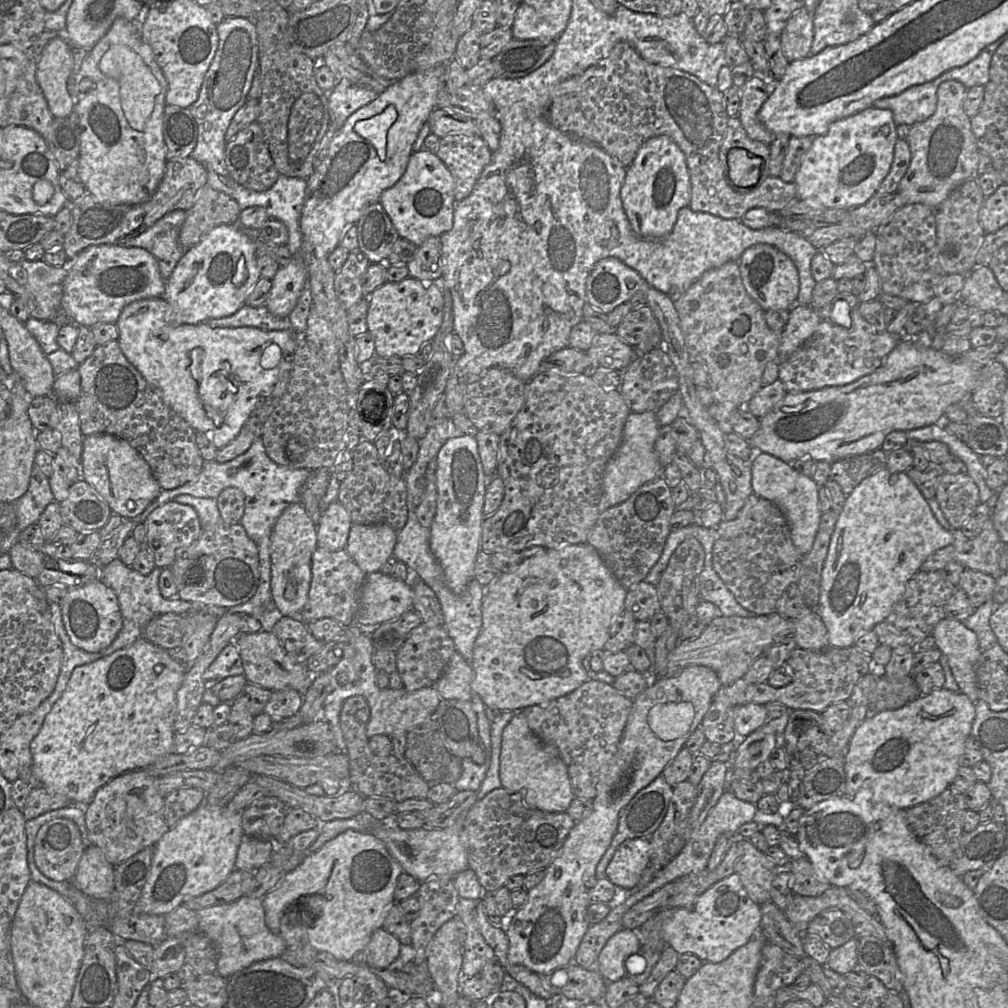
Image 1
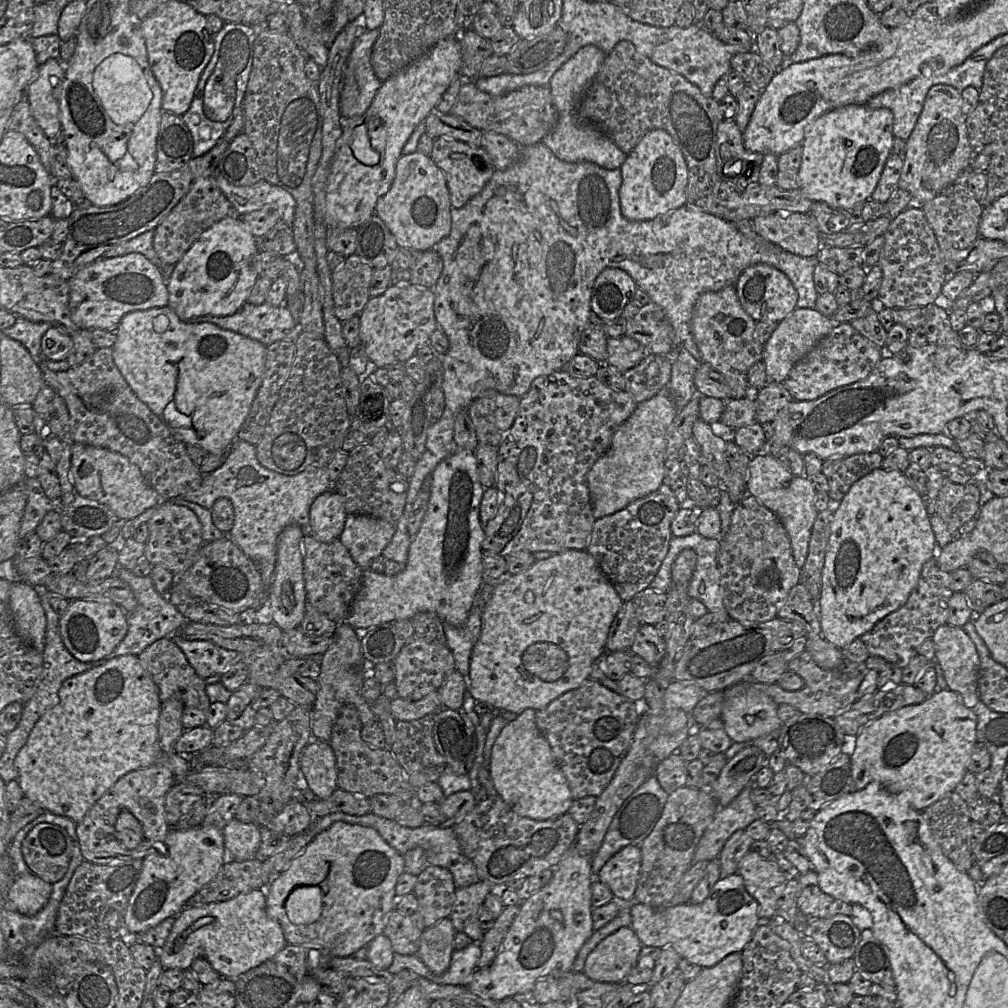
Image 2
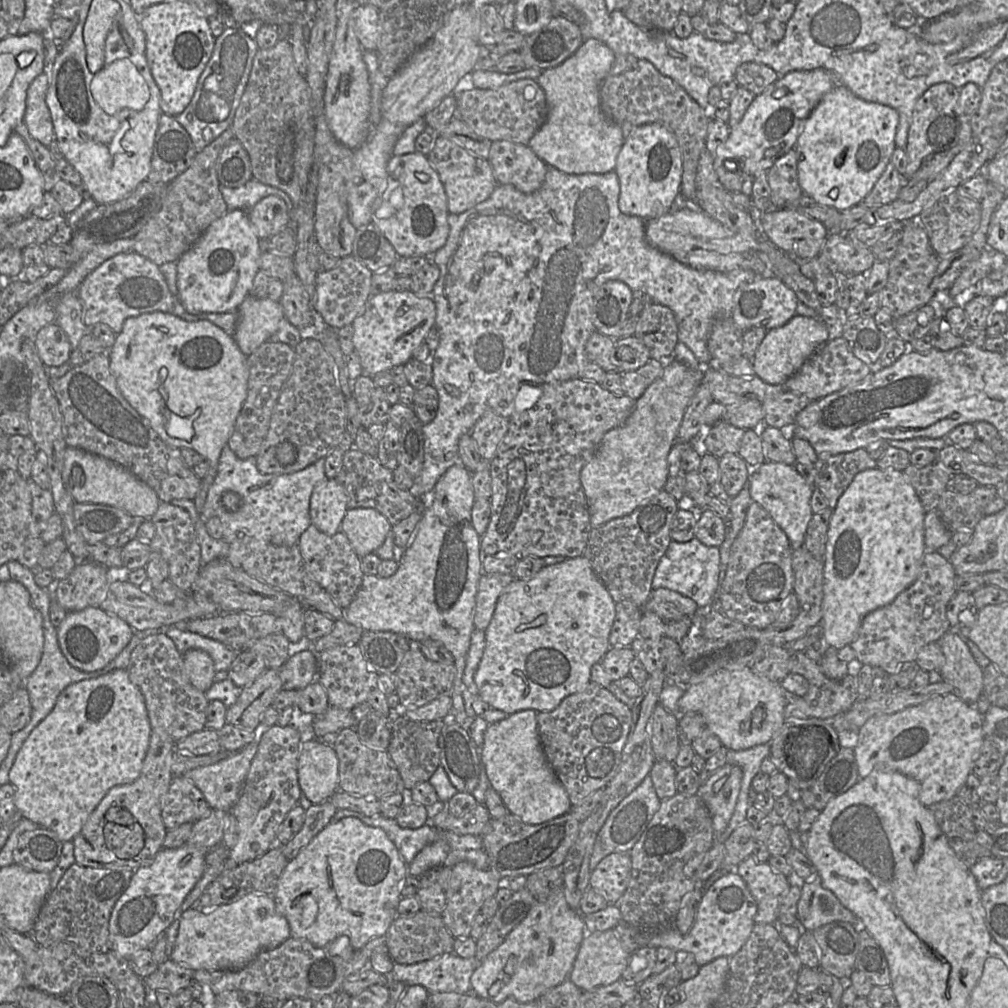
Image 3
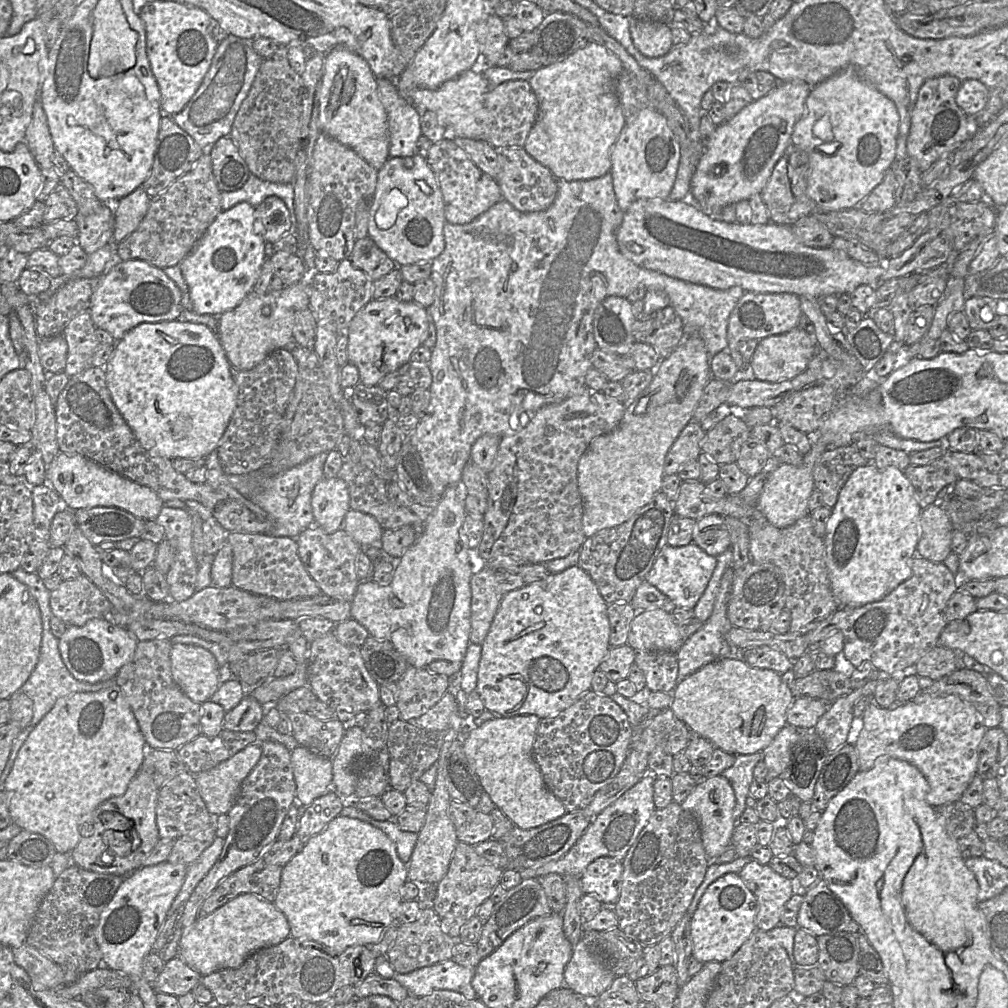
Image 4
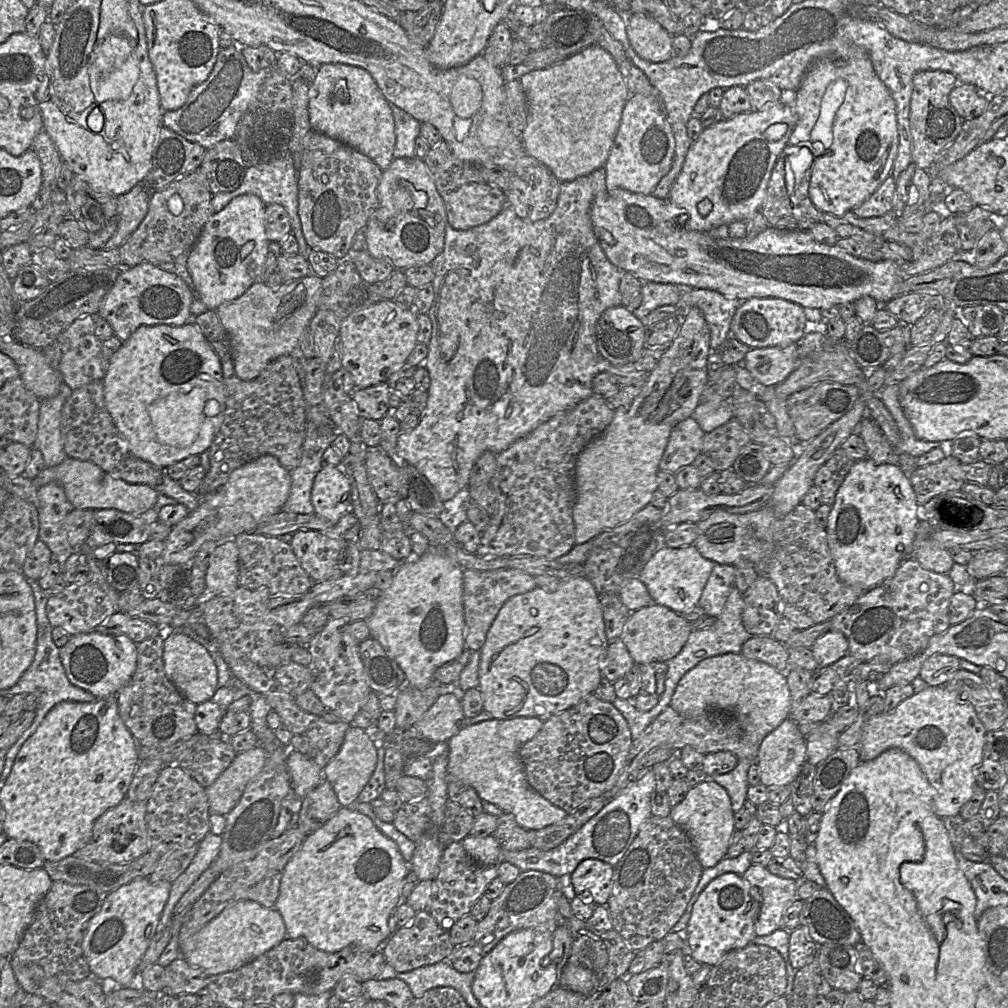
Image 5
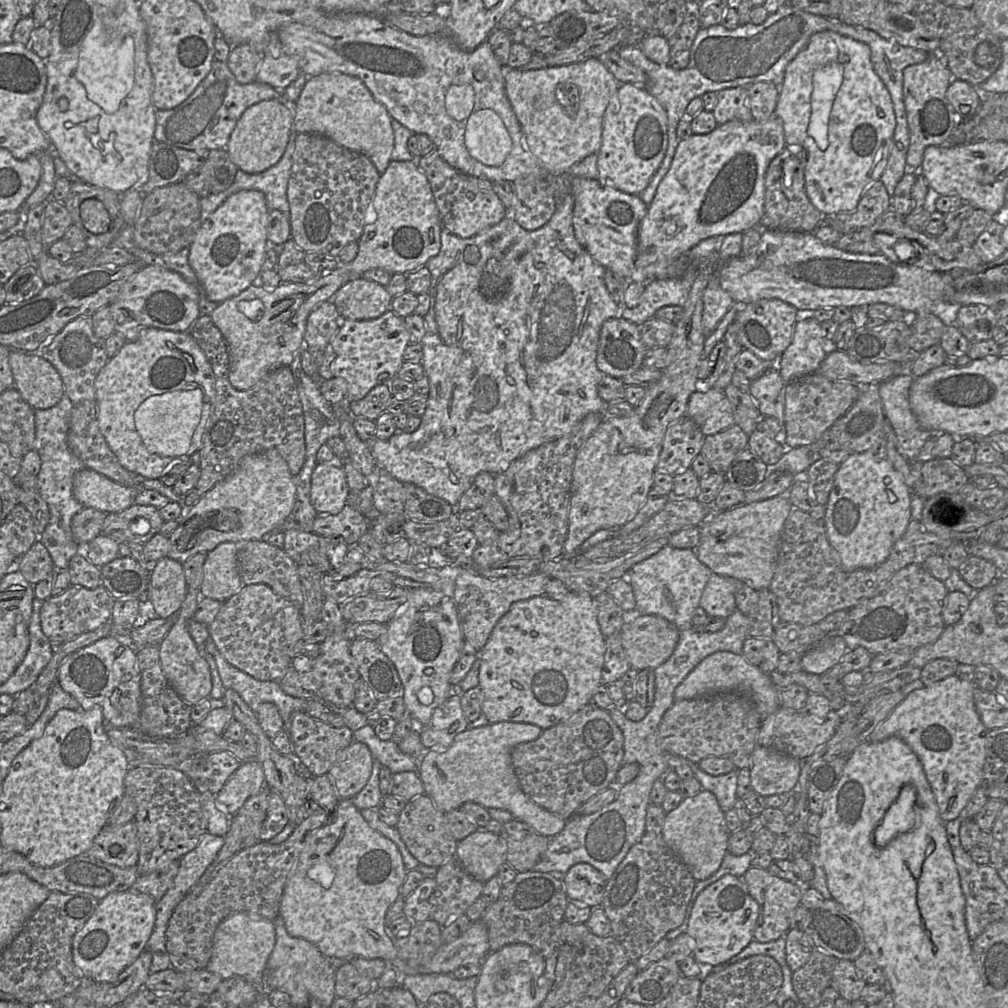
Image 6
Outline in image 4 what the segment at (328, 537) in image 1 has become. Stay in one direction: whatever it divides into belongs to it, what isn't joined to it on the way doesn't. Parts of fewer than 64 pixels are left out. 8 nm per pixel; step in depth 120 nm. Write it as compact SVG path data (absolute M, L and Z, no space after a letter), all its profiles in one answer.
M339 477L323 478L315 486L311 497L314 525L331 534L341 529L350 510L347 484Z

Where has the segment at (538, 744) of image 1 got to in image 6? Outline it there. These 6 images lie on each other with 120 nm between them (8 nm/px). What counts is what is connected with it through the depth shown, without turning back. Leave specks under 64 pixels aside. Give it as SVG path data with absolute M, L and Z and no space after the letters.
M498 722L489 723L486 726L475 729L467 729L459 733L447 751L427 750L419 760L417 772L423 782L424 793L444 813L459 809L466 802L475 802L486 809L497 808L506 810L514 816L514 819L528 824L541 835L549 838L557 835L563 830L567 820L541 808L523 792L511 760L512 749L516 745L537 739L542 731L539 726L530 723Z

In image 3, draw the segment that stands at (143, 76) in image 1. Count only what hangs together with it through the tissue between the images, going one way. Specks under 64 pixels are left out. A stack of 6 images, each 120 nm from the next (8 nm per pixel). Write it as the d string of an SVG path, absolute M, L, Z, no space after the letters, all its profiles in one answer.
M128 58L115 60L95 73L91 82L91 93L97 104L111 116L123 109L140 111L150 99L146 81Z

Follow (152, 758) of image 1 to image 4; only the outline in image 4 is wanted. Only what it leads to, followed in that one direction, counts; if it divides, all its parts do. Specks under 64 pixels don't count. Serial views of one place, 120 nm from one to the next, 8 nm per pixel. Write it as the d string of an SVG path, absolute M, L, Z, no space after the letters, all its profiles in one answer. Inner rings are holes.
M118 686L59 698L19 749L5 781L9 813L22 830L49 839L57 853L71 852L80 841L80 826L105 800L123 795L141 769L148 750L133 711ZM257 741L215 767L193 774L206 808L213 816L230 811L242 783L258 763L261 754L262 743Z

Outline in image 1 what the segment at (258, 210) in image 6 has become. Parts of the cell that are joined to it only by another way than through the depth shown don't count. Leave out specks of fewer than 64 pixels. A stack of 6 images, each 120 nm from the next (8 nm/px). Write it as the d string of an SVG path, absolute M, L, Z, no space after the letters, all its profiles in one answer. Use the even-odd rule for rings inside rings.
M234 225L212 228L196 245L185 250L166 281L164 297L170 304L170 322L199 324L237 312L261 278L256 257L256 243ZM241 257L244 258L246 279L236 286L232 279Z

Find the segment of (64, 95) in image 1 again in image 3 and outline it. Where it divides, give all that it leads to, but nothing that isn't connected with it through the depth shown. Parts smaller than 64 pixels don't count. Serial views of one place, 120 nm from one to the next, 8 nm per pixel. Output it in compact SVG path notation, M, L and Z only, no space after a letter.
M47 68L30 84L24 114L24 122L29 134L46 147L55 139L51 113L46 104L48 87L49 71Z

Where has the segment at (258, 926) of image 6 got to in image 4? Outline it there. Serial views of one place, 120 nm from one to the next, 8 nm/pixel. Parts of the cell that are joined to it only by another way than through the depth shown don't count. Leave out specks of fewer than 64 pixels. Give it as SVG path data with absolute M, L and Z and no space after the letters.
M240 894L213 913L197 918L192 925L183 928L178 945L178 955L188 966L202 976L226 968L238 968L245 960L260 949L275 946L290 937L290 924L287 917L273 902L253 894Z

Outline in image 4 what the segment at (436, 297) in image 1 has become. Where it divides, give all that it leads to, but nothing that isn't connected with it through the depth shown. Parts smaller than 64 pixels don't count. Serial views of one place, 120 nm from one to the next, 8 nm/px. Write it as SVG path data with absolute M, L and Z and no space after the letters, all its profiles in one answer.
M395 296L370 300L355 314L346 330L348 362L357 367L360 383L379 385L387 374L408 364L412 353L422 346L429 323L427 308L414 301L401 301Z

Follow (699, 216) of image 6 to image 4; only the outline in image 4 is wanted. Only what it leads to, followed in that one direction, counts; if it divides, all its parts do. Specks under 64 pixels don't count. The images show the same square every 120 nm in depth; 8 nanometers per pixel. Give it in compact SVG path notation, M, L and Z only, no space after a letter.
M803 81L780 82L761 99L753 100L733 118L717 126L695 166L689 199L709 216L726 205L761 193L774 166L791 145L794 126L804 116L811 89Z

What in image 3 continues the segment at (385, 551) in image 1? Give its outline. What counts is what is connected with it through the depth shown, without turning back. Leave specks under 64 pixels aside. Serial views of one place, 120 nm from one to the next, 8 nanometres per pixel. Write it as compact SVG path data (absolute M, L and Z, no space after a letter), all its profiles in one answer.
M374 508L348 509L340 528L360 558L375 553L391 529L388 519Z

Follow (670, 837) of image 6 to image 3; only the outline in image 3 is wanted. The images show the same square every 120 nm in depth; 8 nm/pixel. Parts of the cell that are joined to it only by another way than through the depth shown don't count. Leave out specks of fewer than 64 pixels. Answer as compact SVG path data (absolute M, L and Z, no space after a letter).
M725 764L700 785L696 793L710 812L714 843L725 832L733 815L742 778L743 771L739 766Z

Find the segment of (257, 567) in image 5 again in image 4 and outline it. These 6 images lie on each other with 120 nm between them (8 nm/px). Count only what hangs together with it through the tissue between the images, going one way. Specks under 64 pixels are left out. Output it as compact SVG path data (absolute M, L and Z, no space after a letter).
M228 532L226 541L233 550L232 585L236 588L277 600L310 598L322 593L303 566L295 539L269 534Z

